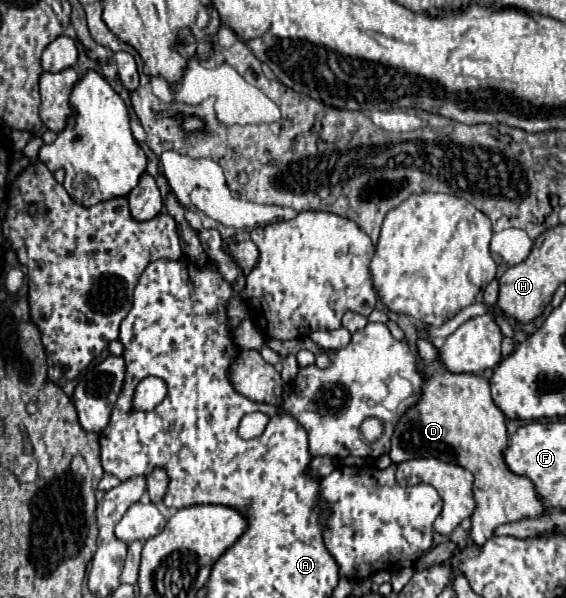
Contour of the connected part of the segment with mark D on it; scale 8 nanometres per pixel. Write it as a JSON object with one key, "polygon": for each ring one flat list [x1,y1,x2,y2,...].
{"polygon":[[420,336,416,340,420,374,424,376,420,400,400,416,392,434,392,462,400,464,412,458,438,458,444,462,458,464,474,474,474,498,476,510,472,514,470,538,474,544,484,544,494,528,510,520,536,518,544,512,542,502,536,496,534,484,516,476,504,464,504,448,508,446,508,432,504,424,504,414,494,404,488,380,480,374,470,372,450,372,440,360,438,348]]}

